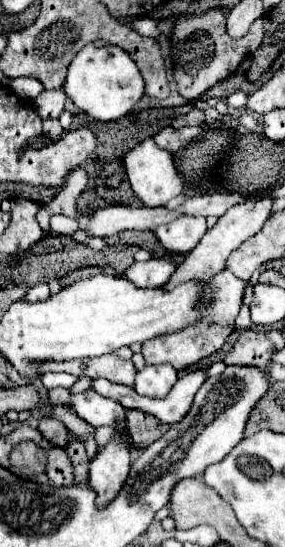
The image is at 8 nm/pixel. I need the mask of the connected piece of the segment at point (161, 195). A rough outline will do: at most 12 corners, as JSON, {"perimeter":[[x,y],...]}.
{"perimeter":[[146,138],[124,156],[132,190],[148,208],[182,192],[174,154]]}

